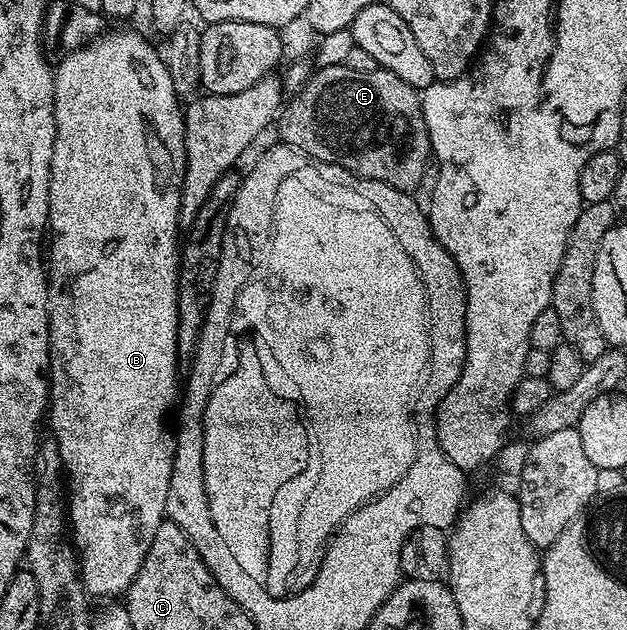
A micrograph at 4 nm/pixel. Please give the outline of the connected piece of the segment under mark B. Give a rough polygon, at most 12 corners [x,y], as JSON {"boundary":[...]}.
{"boundary":[[109,32],[54,68],[51,439],[89,597],[176,438],[184,113]]}

